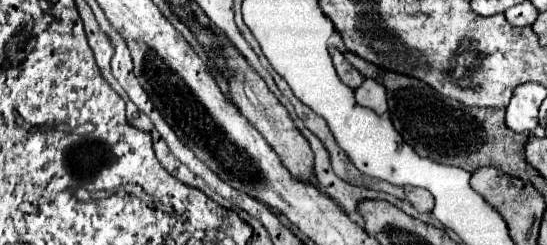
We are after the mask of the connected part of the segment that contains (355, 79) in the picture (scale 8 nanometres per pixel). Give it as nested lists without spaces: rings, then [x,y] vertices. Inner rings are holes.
[[[332,51],[332,59],[334,59],[334,67],[336,67],[336,71],[338,71],[338,77],[348,85],[348,87],[352,87],[352,89],[356,89],[356,87],[360,87],[360,83],[364,81],[364,77],[344,59],[344,55],[342,55],[342,51]]]

